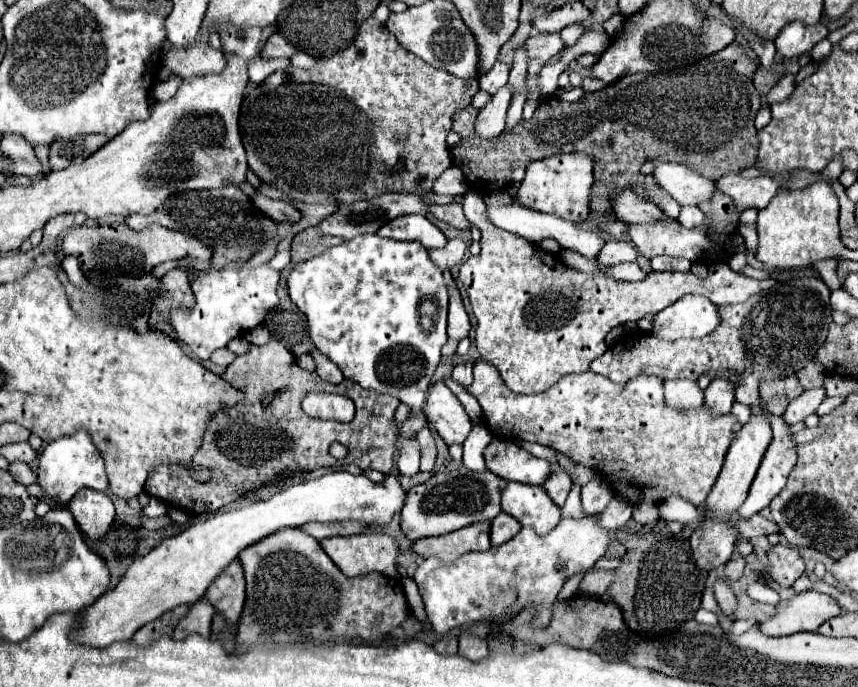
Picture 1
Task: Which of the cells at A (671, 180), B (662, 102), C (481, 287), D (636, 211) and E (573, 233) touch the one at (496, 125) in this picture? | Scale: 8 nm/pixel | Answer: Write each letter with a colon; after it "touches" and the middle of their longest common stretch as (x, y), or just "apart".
A: apart
B: touches (479, 136)
C: apart
D: apart
E: apart

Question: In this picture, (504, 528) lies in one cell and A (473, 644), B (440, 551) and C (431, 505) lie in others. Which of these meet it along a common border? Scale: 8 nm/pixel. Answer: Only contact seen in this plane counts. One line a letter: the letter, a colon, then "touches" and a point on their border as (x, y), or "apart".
A: apart
B: touches (489, 534)
C: touches (495, 515)

